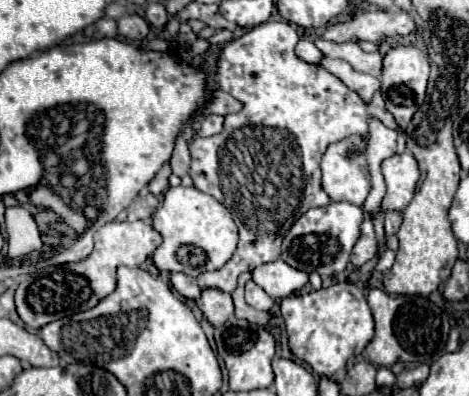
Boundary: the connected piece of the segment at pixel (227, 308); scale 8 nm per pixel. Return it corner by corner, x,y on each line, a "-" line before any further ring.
205,289
199,299
199,309
213,327
219,327
233,315
233,301
229,293
219,289

